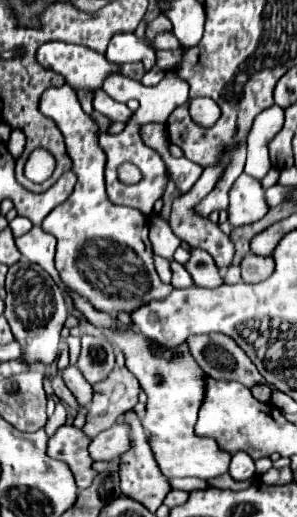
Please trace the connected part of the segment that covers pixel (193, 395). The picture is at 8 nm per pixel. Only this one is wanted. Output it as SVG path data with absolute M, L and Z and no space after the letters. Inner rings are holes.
M119 312L117 320L119 330L111 334L111 342L121 348L121 352L125 354L125 366L135 374L143 392L149 398L147 414L141 418L141 424L147 432L147 442L161 472L167 478L192 477L201 480L225 474L229 470L231 454L223 452L213 438L199 438L195 434L197 412L205 398L207 376L195 364L187 344L183 342L177 348L171 348L173 356L171 360L165 360L163 356L155 356L153 352L153 348L157 346L155 342L147 340L145 336L133 330L127 312Z

